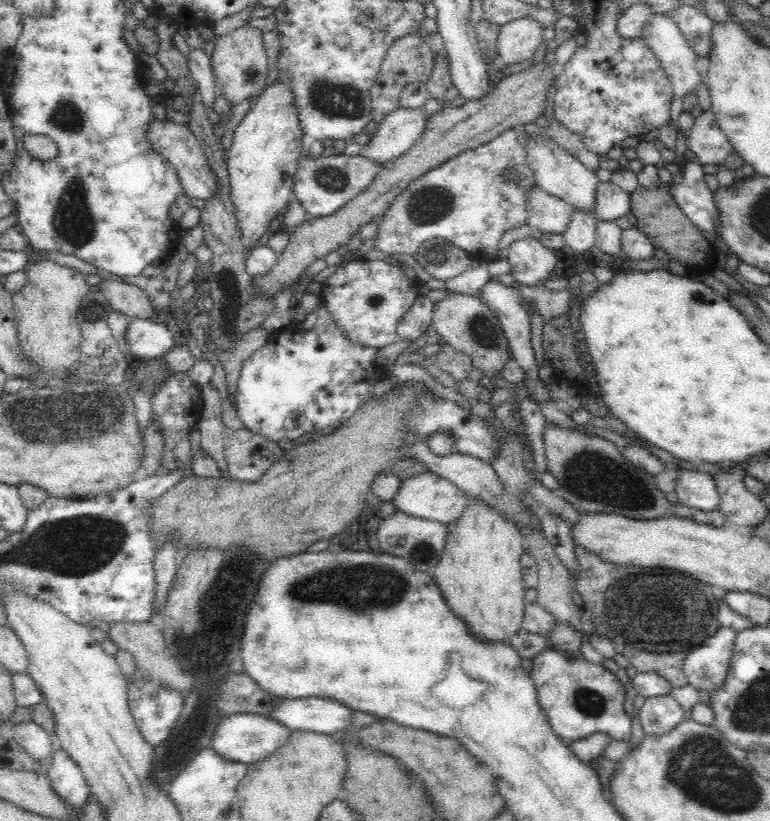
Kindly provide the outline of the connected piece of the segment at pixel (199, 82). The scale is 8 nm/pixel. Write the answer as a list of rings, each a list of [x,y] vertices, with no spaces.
[[[204,48],[192,49],[187,56],[191,77],[195,80],[198,98],[206,109],[213,109],[217,84],[211,67],[211,58],[204,53]]]

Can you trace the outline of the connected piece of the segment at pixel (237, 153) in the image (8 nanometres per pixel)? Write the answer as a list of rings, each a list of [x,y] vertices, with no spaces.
[[[279,76],[271,84],[262,88],[250,105],[250,110],[246,112],[233,132],[232,144],[226,150],[229,188],[241,232],[241,240],[248,247],[264,242],[271,235],[270,220],[288,206],[288,200],[293,193],[293,182],[299,158],[302,156],[303,135],[299,114],[294,107],[293,90],[289,82],[281,80]]]

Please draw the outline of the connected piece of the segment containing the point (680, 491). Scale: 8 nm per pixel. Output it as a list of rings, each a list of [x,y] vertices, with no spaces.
[[[683,469],[677,476],[675,492],[679,504],[695,507],[702,512],[718,510],[720,497],[713,476],[700,471]]]

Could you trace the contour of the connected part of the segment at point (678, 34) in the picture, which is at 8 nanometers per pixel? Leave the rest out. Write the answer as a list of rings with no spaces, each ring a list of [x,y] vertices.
[[[654,13],[642,30],[643,41],[660,61],[661,67],[668,75],[673,86],[673,100],[670,108],[670,125],[676,125],[679,114],[683,112],[684,98],[696,94],[696,88],[705,80],[704,73],[696,69],[698,56],[695,50],[686,42],[681,26],[677,25],[670,16]]]

